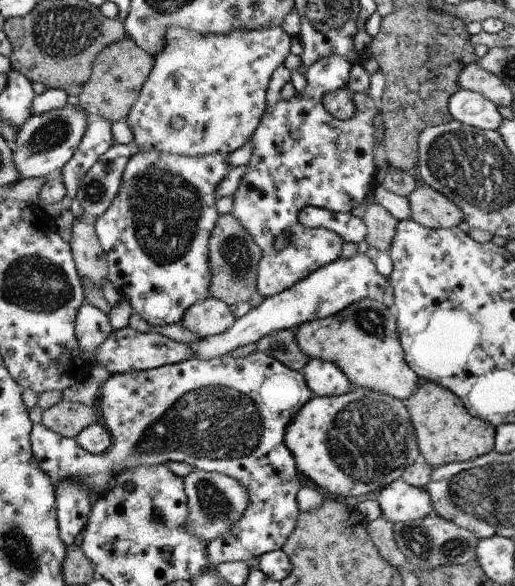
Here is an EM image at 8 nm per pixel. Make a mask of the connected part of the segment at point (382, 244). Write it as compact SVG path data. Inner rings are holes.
M368 204L362 220L367 226L365 241L380 253L387 253L397 231L398 219L381 204Z

